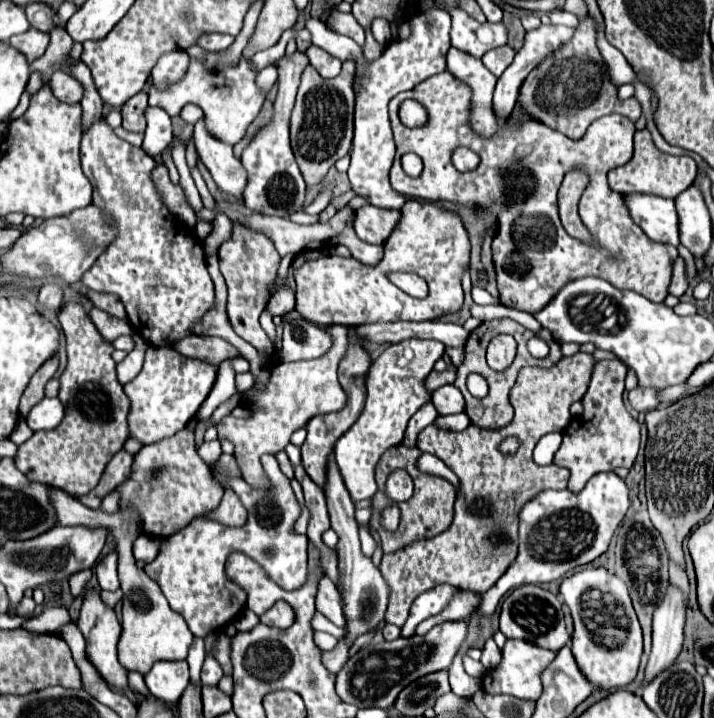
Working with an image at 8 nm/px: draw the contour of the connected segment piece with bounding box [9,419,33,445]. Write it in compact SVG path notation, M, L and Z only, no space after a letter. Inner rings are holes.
M19 419L19 423L17 423L15 431L11 433L11 437L9 437L9 439L11 439L15 445L21 445L21 443L25 443L31 435L33 435L33 431L27 427L25 419Z

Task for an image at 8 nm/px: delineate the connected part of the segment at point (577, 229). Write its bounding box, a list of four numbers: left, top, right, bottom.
[559,171,591,241]

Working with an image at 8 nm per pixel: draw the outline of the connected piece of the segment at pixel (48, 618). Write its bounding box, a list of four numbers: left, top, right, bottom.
[23,607,69,633]

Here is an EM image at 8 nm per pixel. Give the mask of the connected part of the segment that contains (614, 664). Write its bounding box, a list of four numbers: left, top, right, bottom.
[561,569,643,689]

